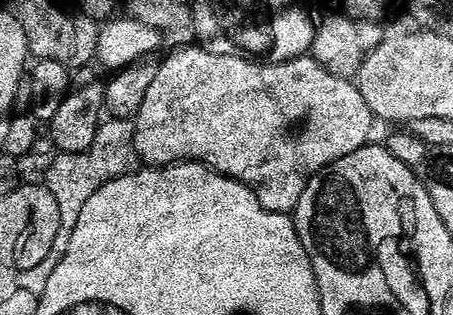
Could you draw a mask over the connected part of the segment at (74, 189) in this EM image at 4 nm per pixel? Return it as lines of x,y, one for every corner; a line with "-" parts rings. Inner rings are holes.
106,118
97,124
95,141
91,141
91,145
87,145
87,149
83,149
79,153
57,153
48,160
49,168
45,171
43,182
47,189
51,189
51,197
55,197
55,205
59,205
59,235
55,245
51,245
47,257
43,257
43,261
39,261
39,265
31,265
29,271
16,272
16,286
40,295
51,269
55,269
55,265
59,265
59,261
67,249
68,235
71,233
71,229
75,229
75,221
79,217
79,209
83,205
83,201
87,201
87,197
91,197
91,193
95,193
95,189
99,189
99,185
120,175
125,175
129,171
138,170
139,160
133,140
134,130
134,124
130,120

